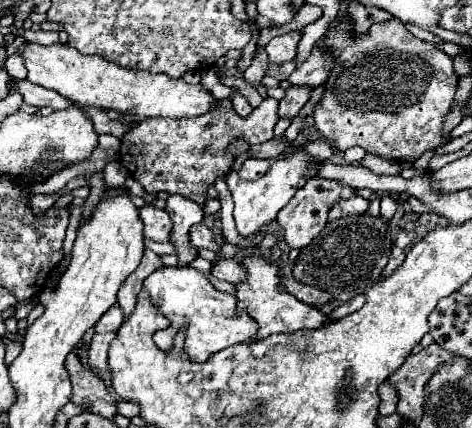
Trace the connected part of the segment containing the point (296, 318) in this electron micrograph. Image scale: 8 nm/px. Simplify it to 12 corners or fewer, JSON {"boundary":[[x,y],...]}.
{"boundary":[[247,255],[237,307],[255,339],[323,327],[327,317],[279,287],[275,265]]}

